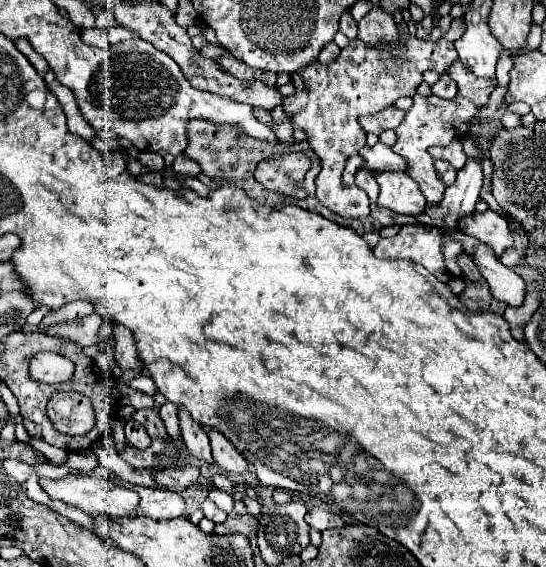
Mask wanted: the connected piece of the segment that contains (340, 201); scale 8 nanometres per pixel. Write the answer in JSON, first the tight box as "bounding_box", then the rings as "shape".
{"bounding_box":[282,20,464,218],"shape":[[[454,20],[450,30],[438,42],[412,38],[412,34],[404,30],[402,44],[394,48],[370,48],[360,38],[354,38],[330,66],[312,62],[302,68],[302,72],[292,74],[296,92],[284,98],[282,108],[290,116],[292,126],[306,132],[306,142],[322,162],[322,170],[316,178],[316,196],[326,208],[344,218],[366,218],[370,214],[370,202],[364,190],[342,188],[346,161],[352,154],[358,154],[358,150],[366,144],[366,132],[360,128],[358,116],[380,112],[402,96],[414,96],[416,86],[422,82],[422,74],[426,70],[444,74],[444,70],[458,60],[454,40],[460,38],[464,30],[464,20]]]}

